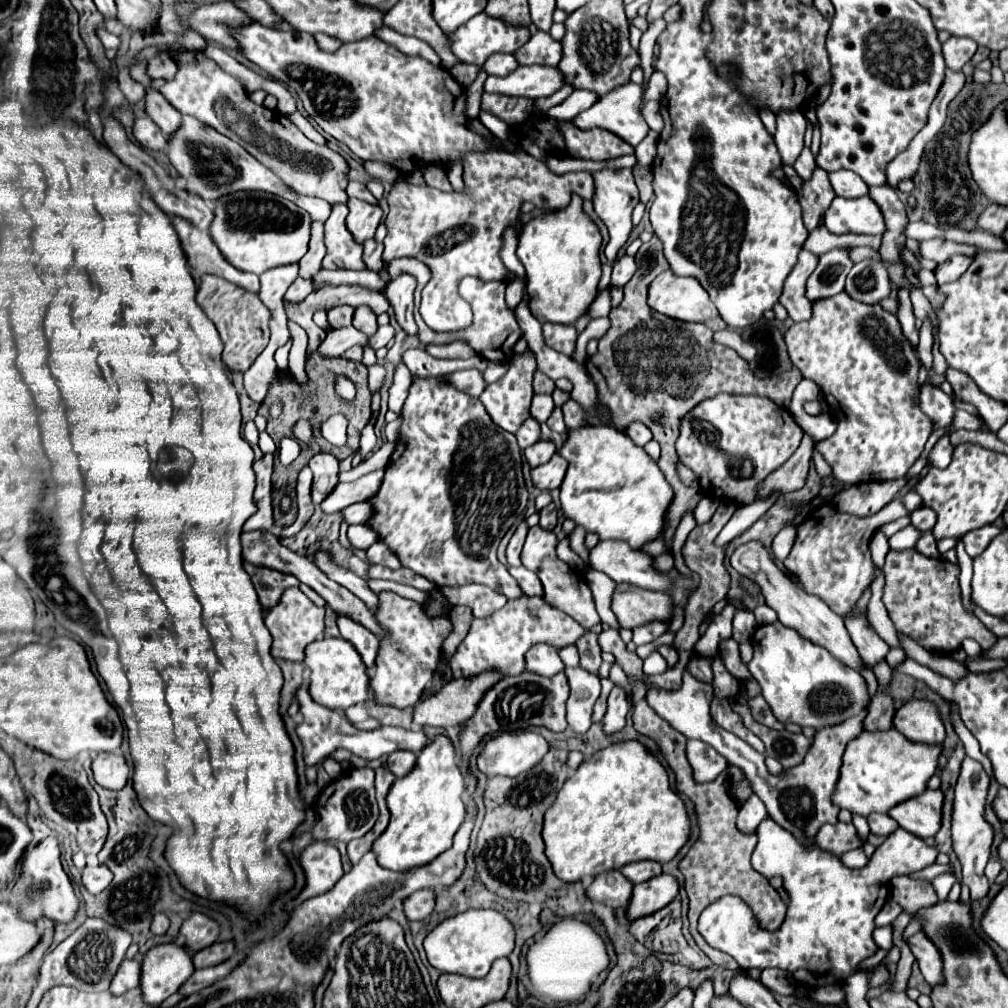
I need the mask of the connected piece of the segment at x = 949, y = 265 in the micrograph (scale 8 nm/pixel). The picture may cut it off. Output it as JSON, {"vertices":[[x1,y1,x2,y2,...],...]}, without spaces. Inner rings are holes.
{"vertices":[[951,257,949,261,941,263,941,265,935,269,937,285,945,285,945,283,957,281,957,279,967,271,969,265,971,265,969,257]]}

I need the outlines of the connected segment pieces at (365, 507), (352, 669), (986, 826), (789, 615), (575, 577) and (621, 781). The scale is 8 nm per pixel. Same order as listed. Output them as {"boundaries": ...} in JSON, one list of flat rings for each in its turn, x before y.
{"boundaries":[[[363,501,363,503,355,503,355,505,349,505,347,509,343,509,343,517,347,523,369,523,369,519,373,519,375,515,375,507,369,503,369,501]],[[325,637,321,641,315,641,305,649,305,665,309,667,309,695,315,703,333,709,333,711,345,711,351,705,367,701,367,685,369,675,365,669,365,663,361,661,359,653,349,645,345,639,337,637]],[[965,757,961,765,959,781,955,785,955,801,953,801,953,811,951,811,951,843,953,843,953,853,957,855,963,867,963,883,971,889,971,899,985,897,989,889,989,881,983,875,983,869,991,855,991,843,995,835,991,823,985,819,989,783,991,783,991,777,985,773,981,763,973,761,971,757]],[[751,541,751,543,745,543,741,547,737,547,731,555,731,565,735,571,739,571,741,575,745,577,751,577,761,593,765,595,767,599,767,605,771,609,777,611,779,615,779,621,787,627,793,627,797,629,805,639,813,641,815,645,821,645,825,647,835,659,843,661,847,667,855,669,855,671,865,671,865,669,871,669,867,667,863,661,861,661,861,655,857,651,857,647,853,645,845,625,843,625,843,617,837,615,833,609,829,609,821,599,817,599,815,595,809,595,805,593,803,589,799,589,771,559,771,553,767,549,763,549,761,543,757,541]],[[535,525,535,527,529,529,527,541,525,541,525,547,523,547,523,553,521,553,521,561,527,569,531,569,533,573,537,573,541,577,541,583,545,585,545,601,549,605,569,613,583,629,591,629,599,623,593,593,591,593,591,589,585,581,585,575,581,571,571,569,565,561,561,561,557,557,555,545,557,545,557,535,553,531,545,531,539,525]],[[623,741,587,757,563,783,557,799,545,811,541,835,545,843,545,857,549,859,553,873,563,883,575,883,583,877,595,877,635,861,671,861,689,837,689,817,683,801,669,785,663,765,647,753,639,741]]]}

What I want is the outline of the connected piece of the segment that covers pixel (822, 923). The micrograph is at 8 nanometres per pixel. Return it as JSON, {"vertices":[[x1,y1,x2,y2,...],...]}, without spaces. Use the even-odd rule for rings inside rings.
{"vertices":[[765,817,757,827,757,845,751,863,761,875,777,875,783,879,783,889,789,895,785,921,779,929,767,931,759,927,757,917,741,897,725,895,701,913,699,933,711,947,731,955,743,971,777,967,807,989,841,985,853,973,867,971,869,989,877,989,891,981,889,969,883,963,861,969,861,963,879,949,873,941,873,931,875,917,887,901,887,885,891,877,923,869,931,865,935,857,935,847,897,829,875,849,863,869,849,869,831,853,825,853,817,845,803,845,791,833,785,833,775,821]]}

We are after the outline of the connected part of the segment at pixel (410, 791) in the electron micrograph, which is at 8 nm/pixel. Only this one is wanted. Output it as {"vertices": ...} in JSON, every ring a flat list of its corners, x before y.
{"vertices":[[437,737,433,743,429,743,419,753,413,773,397,779,393,783,393,789,389,791,387,805,391,811,391,821,389,821,387,829,373,841,373,847,371,847,371,851,377,855,377,863,389,871,407,873,407,871,413,871,417,867,431,863,437,855,447,851,451,847,453,835,457,833,457,829,465,821,465,803,461,799,463,789,465,789,465,781,463,781,463,775,459,771,457,761,455,761,453,745,447,737]]}

